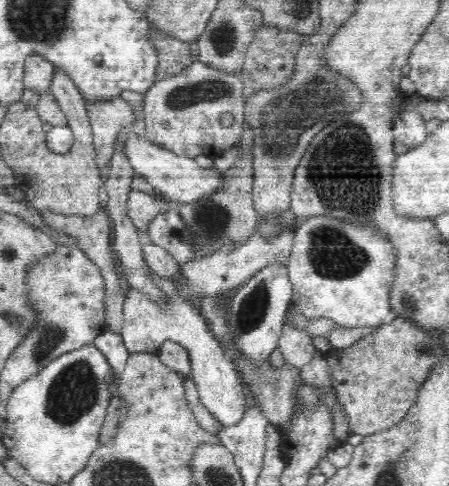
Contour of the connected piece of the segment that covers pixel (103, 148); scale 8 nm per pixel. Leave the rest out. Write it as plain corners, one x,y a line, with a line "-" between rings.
121,97
99,104
86,102
86,111
91,122
97,165
104,183
109,177
109,161
114,154
117,134
121,128
131,129
136,117
131,105

